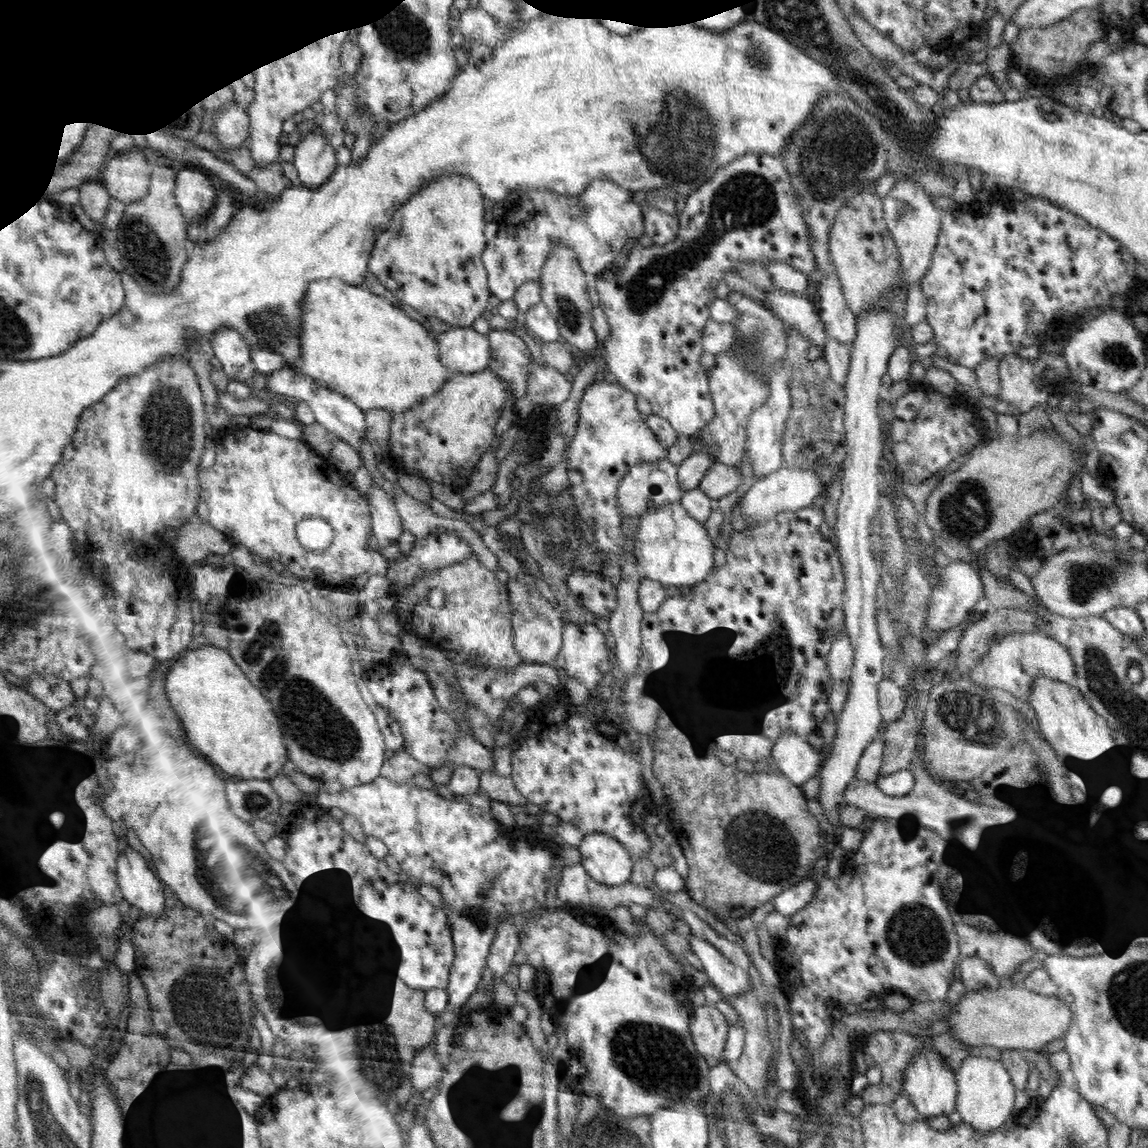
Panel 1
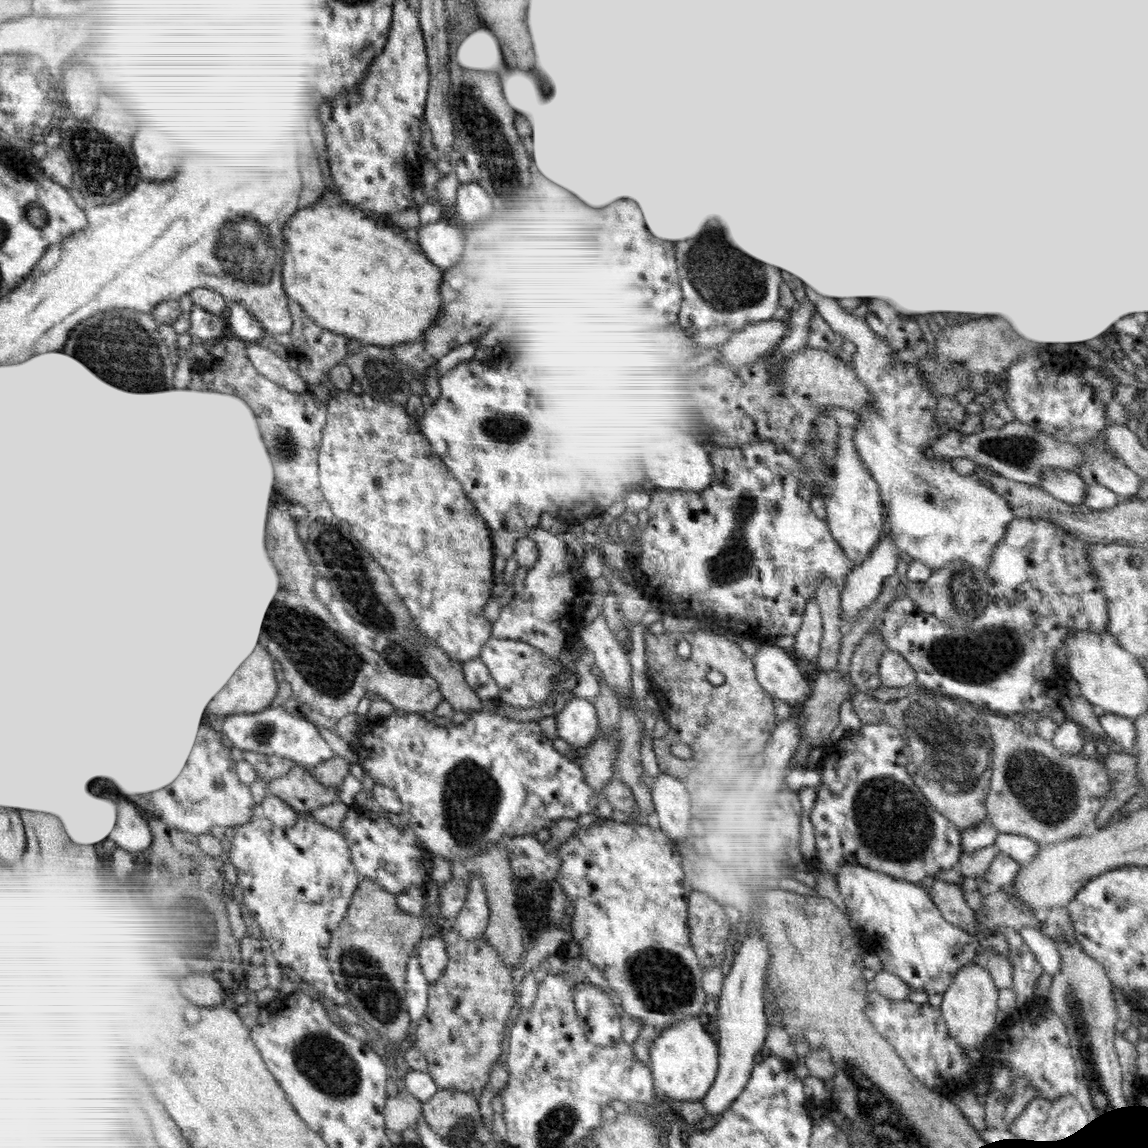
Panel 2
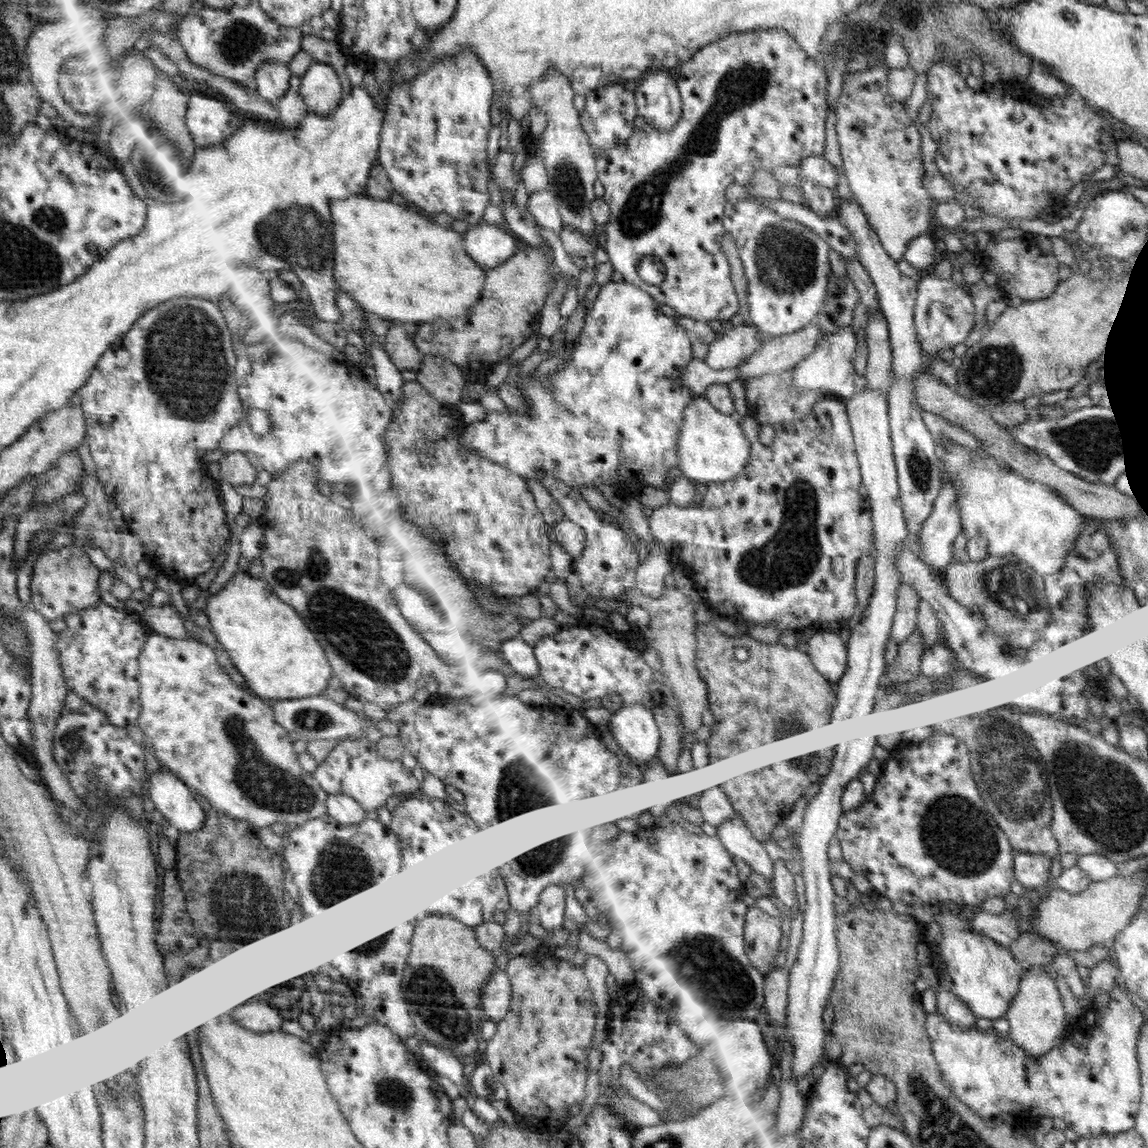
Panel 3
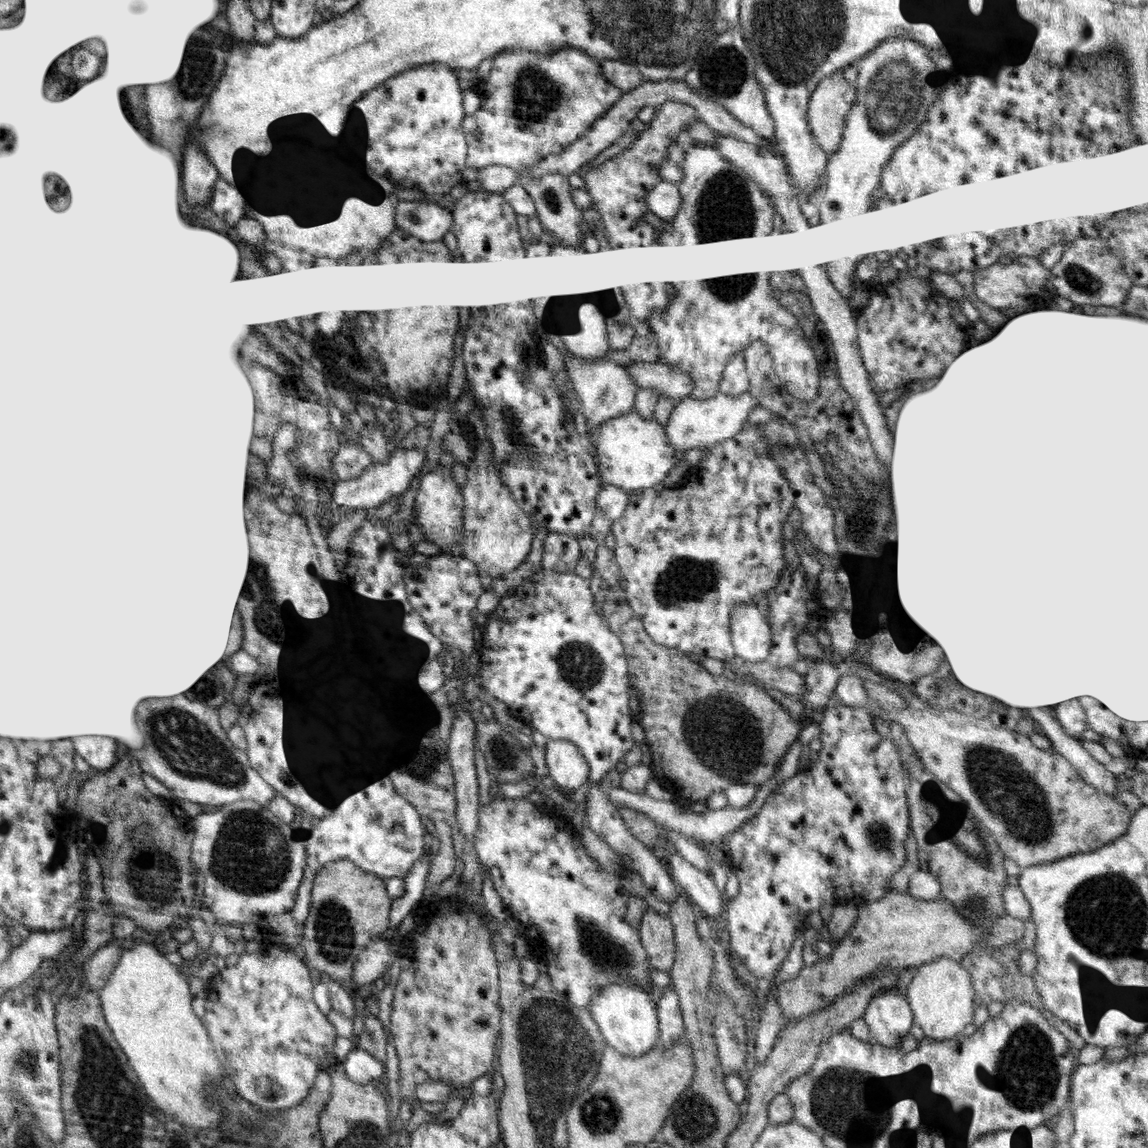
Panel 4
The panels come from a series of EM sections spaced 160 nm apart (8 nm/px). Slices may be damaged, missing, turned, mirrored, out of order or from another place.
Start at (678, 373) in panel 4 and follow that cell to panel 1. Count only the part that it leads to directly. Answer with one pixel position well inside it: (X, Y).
(721, 481)

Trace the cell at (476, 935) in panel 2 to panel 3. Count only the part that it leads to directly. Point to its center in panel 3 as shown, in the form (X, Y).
(551, 908)

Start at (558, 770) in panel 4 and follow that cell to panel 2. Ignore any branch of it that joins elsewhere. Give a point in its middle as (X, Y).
(577, 723)

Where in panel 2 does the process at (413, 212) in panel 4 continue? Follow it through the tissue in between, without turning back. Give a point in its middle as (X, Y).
(444, 242)

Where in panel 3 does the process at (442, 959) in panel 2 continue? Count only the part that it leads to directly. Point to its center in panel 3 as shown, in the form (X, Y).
(497, 998)

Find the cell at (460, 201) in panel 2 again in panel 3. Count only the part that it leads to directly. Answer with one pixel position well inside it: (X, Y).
(542, 206)

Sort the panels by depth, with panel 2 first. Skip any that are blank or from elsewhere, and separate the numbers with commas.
2, 3, 1, 4

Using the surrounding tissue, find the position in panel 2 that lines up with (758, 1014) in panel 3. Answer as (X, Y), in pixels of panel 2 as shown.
(699, 1007)

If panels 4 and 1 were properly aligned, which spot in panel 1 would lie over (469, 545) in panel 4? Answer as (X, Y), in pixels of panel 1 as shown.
(498, 638)

